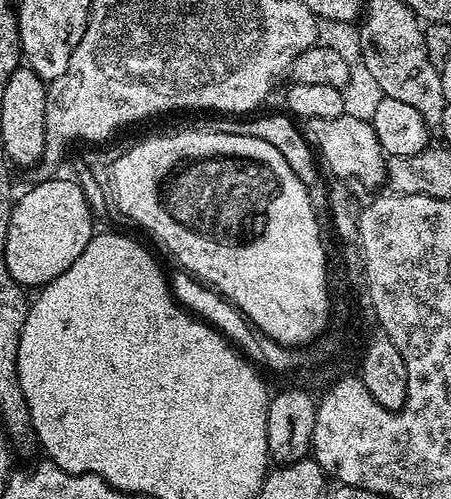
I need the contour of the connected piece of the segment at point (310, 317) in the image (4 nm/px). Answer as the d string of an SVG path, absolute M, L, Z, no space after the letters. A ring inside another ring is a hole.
M203 127L200 131L184 131L183 133L163 133L146 137L139 145L134 145L128 151L117 154L126 169L132 169L134 185L117 185L112 190L118 209L126 217L131 217L138 225L143 225L154 237L159 237L166 244L166 249L179 261L178 265L191 273L199 281L213 287L231 302L247 318L257 332L270 337L278 344L293 347L306 347L317 342L327 328L331 319L331 286L328 284L326 247L324 244L323 226L318 223L318 216L308 199L308 191L300 179L296 179L296 171L288 167L288 162L272 143L264 143L264 139L256 139L248 135L224 135L209 133Z

